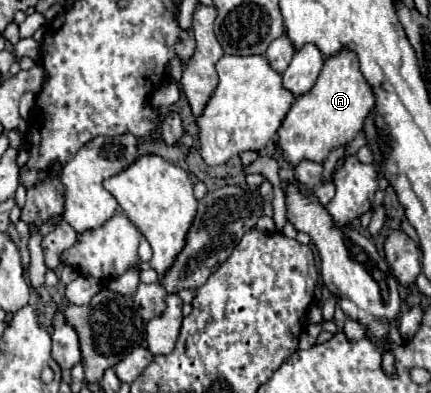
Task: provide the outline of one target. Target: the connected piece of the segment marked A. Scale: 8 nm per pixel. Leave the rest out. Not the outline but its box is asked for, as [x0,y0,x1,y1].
[278,50,374,166]

